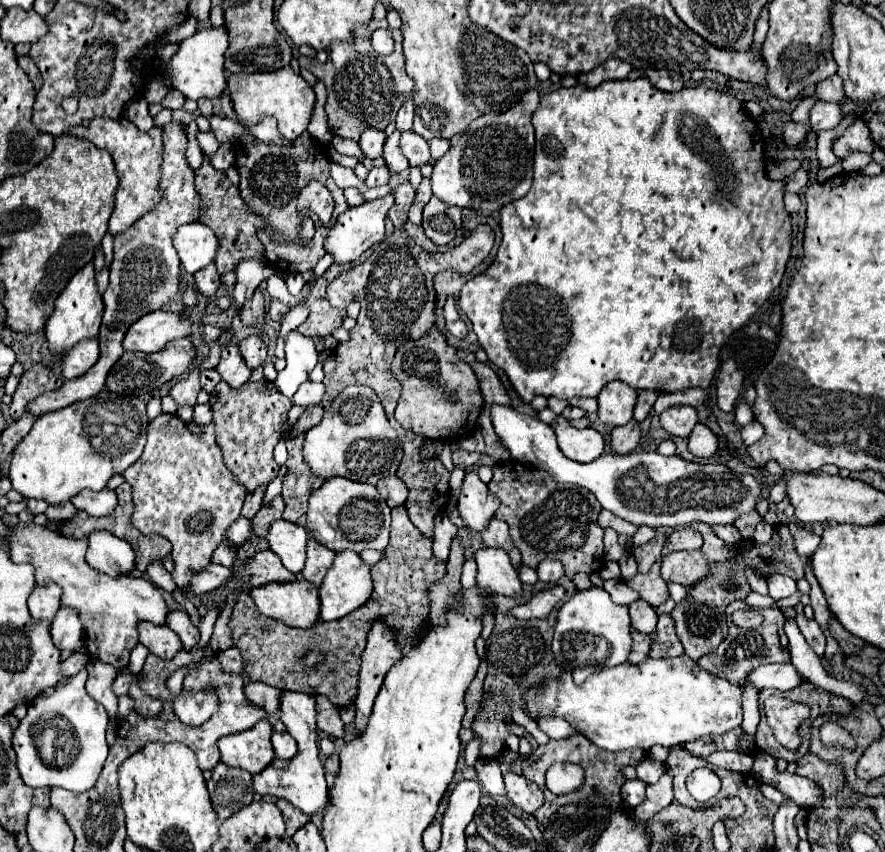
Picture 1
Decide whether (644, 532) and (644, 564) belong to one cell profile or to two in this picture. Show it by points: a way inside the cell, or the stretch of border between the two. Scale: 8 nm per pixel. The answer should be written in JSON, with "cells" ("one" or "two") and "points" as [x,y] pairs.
{"cells":"two","points":[[632,549],[639,548],[641,545],[647,544],[650,540],[652,540]]}

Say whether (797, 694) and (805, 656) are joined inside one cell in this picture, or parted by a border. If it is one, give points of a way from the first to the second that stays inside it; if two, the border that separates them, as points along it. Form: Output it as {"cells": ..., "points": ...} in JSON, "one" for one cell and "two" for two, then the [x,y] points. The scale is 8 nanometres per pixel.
{"cells":"two","points":[[804,680],[828,692],[848,698],[855,705]]}

